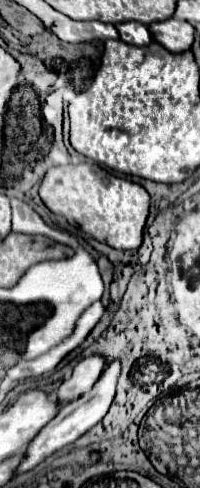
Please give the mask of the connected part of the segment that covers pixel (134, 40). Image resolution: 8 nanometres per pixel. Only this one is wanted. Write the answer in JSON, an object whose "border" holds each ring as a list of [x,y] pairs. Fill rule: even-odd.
{"border":[[[125,21],[121,25],[117,25],[117,31],[121,35],[121,41],[129,43],[129,45],[137,45],[137,47],[145,47],[151,43],[151,33],[147,31],[147,27],[143,23],[137,21]]]}

